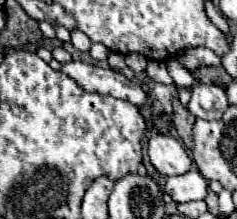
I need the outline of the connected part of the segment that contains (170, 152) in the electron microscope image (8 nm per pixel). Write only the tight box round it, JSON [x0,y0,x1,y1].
[149,133,193,177]

